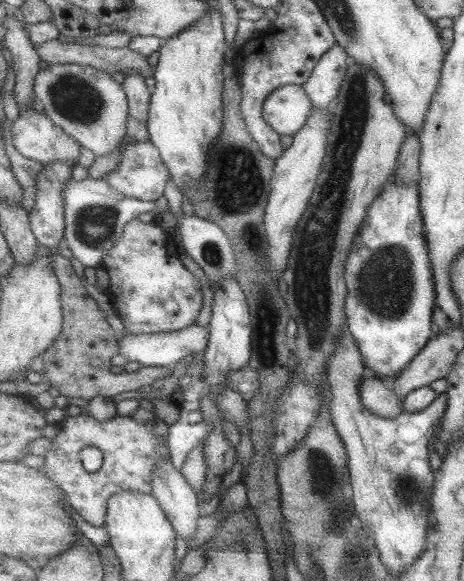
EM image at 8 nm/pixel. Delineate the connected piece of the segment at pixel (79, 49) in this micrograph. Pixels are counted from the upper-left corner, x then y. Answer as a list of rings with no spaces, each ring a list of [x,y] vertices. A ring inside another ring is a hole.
[[[51,39],[38,45],[44,61],[50,64],[81,64],[98,68],[104,72],[122,72],[124,76],[141,74],[153,76],[155,69],[150,64],[149,56],[144,56],[128,47],[108,48],[101,45],[83,45],[81,41],[62,41]]]

